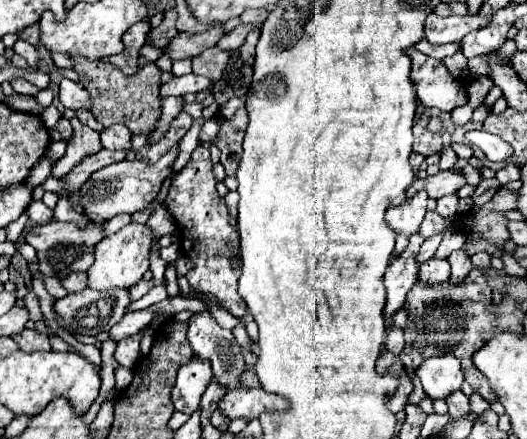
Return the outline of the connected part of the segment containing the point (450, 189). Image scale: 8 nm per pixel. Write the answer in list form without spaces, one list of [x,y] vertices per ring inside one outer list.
[[[440,171],[434,177],[426,177],[422,183],[424,191],[428,193],[428,197],[432,199],[440,199],[448,193],[456,193],[462,185],[466,185],[466,179],[462,173],[454,173],[454,171]]]

